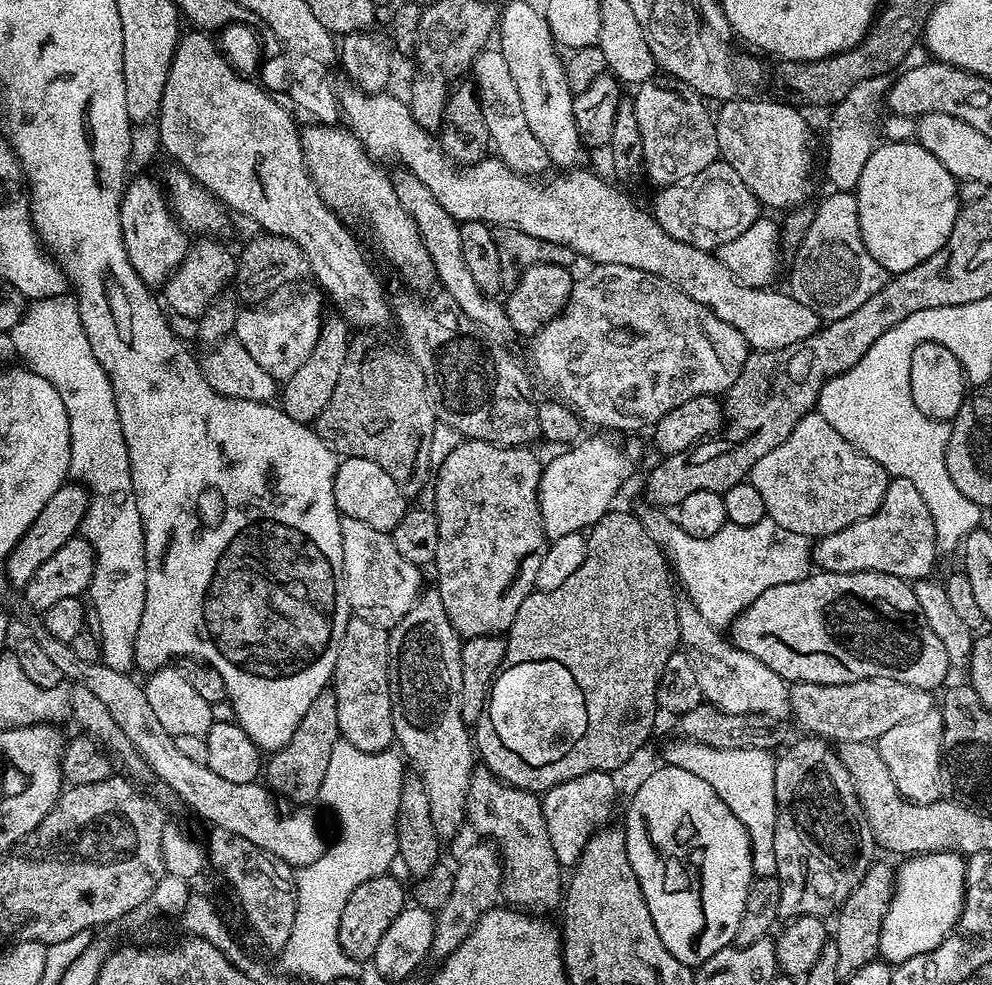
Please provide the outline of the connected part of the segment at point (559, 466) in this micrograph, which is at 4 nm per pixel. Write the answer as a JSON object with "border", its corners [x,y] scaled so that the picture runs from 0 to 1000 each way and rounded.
{"border":[[[605,443],[586,446],[584,449],[570,454],[556,468],[547,472],[544,480],[544,496],[542,510],[546,522],[546,534],[553,549],[567,546],[571,542],[589,540],[596,537],[618,515],[617,507],[625,499],[625,494],[637,483],[637,467],[629,459],[624,459],[613,447]]]}

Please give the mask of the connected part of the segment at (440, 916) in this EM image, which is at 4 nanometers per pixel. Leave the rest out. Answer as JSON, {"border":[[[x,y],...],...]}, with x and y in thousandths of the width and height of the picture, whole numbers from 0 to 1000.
{"border":[[[485,855],[480,857],[478,863],[473,863],[469,869],[463,870],[462,876],[458,881],[457,904],[454,906],[450,918],[439,927],[438,956],[431,965],[431,970],[435,975],[440,974],[440,977],[447,977],[454,969],[458,969],[458,964],[462,964],[464,957],[472,951],[474,944],[488,931],[488,927],[501,919],[506,910],[507,891],[508,882],[503,864],[495,856]]]}

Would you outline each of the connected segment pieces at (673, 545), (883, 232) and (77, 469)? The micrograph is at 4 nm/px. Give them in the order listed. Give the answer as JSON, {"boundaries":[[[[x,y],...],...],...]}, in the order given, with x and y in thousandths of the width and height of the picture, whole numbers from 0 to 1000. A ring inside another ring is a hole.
{"boundaries":[[[[663,514],[652,515],[644,517],[643,520],[647,534],[655,543],[656,548],[670,558],[682,588],[685,587],[694,603],[695,612],[698,612],[708,623],[708,627],[712,627],[723,638],[733,637],[738,629],[754,617],[757,611],[760,611],[760,608],[764,607],[765,603],[770,603],[778,595],[806,590],[818,580],[818,547],[793,538],[773,524],[757,534],[740,534],[732,531],[716,546],[702,547],[692,542],[685,532],[674,521],[673,523],[670,521],[672,520],[670,517]]],[[[913,142],[888,145],[877,156],[873,170],[869,172],[869,181],[865,181],[865,189],[861,192],[861,198],[865,205],[865,239],[867,245],[871,247],[871,255],[876,256],[881,262],[881,266],[888,268],[892,276],[906,278],[925,270],[925,266],[938,262],[938,258],[950,254],[954,242],[958,242],[958,234],[962,234],[964,217],[970,210],[968,203],[965,202],[965,190],[966,184],[964,180],[958,178],[954,173],[954,169],[950,169],[950,164],[946,164],[946,160],[942,160],[942,156],[938,156],[938,152],[933,152],[927,145]]],[[[73,298],[55,301],[54,303],[42,303],[31,306],[24,314],[24,322],[14,331],[10,338],[12,353],[21,361],[28,377],[46,384],[54,396],[58,396],[58,404],[63,404],[63,412],[69,421],[69,451],[70,454],[77,455],[81,445],[90,443],[87,451],[91,455],[98,457],[97,467],[79,467],[73,465],[69,468],[69,478],[74,488],[82,491],[87,490],[85,483],[93,481],[127,481],[125,469],[133,469],[129,448],[127,446],[127,435],[122,423],[119,424],[117,416],[117,406],[119,407],[115,386],[109,383],[107,375],[101,371],[101,365],[97,362],[98,354],[89,345],[89,335],[86,322],[81,319],[81,312],[77,309],[77,302]]]]}

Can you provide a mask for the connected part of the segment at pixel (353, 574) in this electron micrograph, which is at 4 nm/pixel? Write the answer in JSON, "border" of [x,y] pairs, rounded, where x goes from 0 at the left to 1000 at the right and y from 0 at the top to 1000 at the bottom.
{"border":[[[343,525],[345,538],[345,605],[351,608],[350,616],[360,629],[368,629],[382,638],[394,640],[419,613],[419,606],[425,600],[423,594],[424,578],[420,574],[409,571],[405,562],[401,562],[401,554],[397,554],[394,543],[377,538],[377,534],[369,534],[369,530],[361,530],[361,526]]]}

